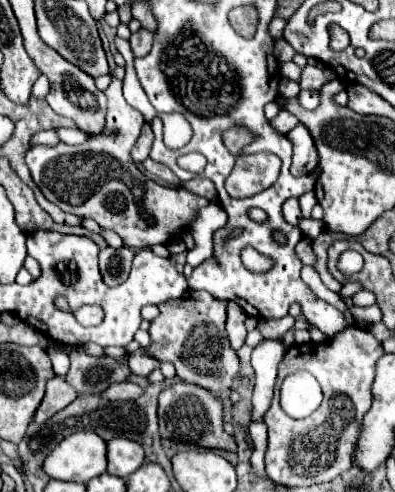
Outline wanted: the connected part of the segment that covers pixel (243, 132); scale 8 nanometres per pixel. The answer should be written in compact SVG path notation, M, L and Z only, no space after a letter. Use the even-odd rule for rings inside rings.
M230 128L228 132L224 132L224 144L234 156L238 156L238 152L242 152L242 148L248 144L250 138L252 138L252 134L246 128Z

